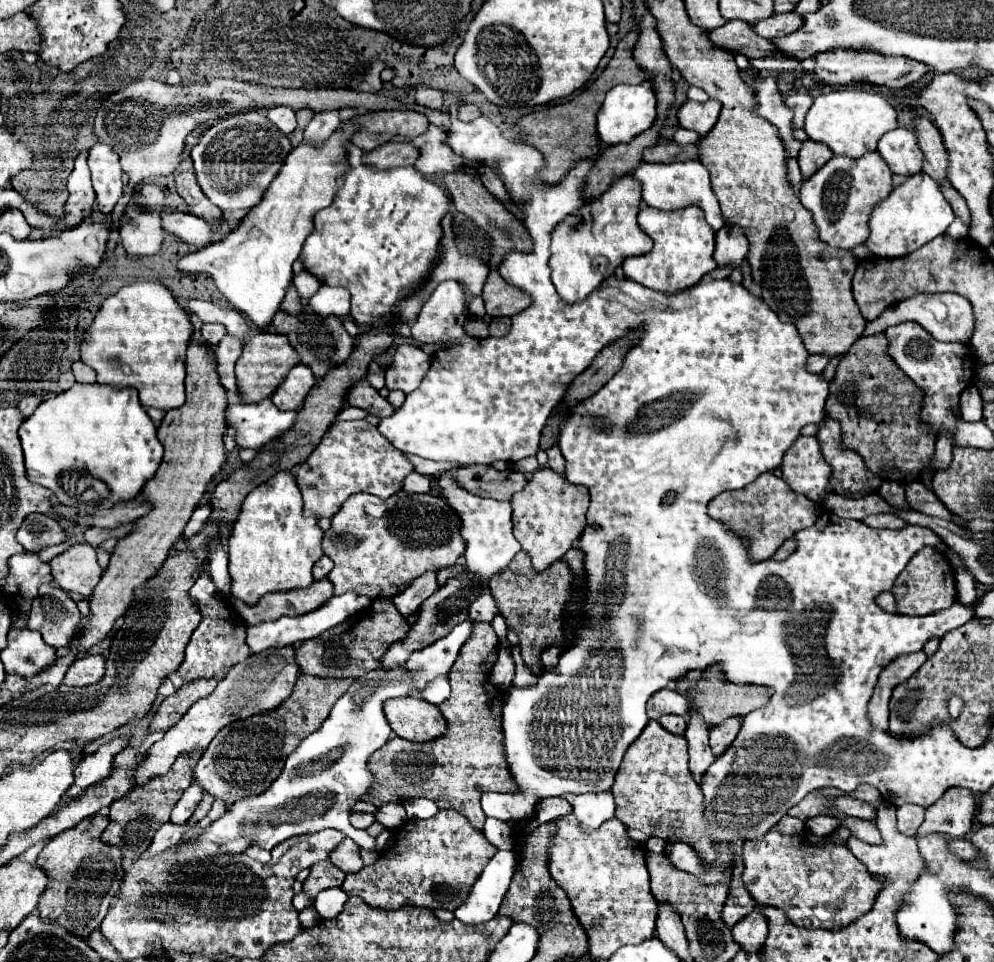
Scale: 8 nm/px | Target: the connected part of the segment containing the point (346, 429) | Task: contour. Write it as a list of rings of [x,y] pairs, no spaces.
[[[365,419],[337,421],[315,447],[315,451],[299,465],[295,479],[301,489],[305,515],[333,517],[343,501],[353,493],[373,493],[381,499],[391,497],[403,485],[403,479],[413,471],[405,455],[395,449],[377,427]]]

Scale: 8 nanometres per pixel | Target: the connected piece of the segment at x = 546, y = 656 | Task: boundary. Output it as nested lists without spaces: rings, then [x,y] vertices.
[[[555,645],[555,649],[551,649],[551,647],[547,647],[545,649],[545,653],[543,653],[543,667],[547,669],[547,671],[555,671],[555,667],[557,667],[557,661],[559,661],[559,651],[561,651],[561,647],[563,645]]]

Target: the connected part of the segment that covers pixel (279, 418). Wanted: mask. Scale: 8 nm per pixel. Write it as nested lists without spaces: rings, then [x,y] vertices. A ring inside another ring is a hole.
[[[267,397],[261,403],[235,403],[227,407],[227,423],[237,429],[237,445],[261,449],[277,435],[289,431],[295,425],[297,411],[279,411]]]

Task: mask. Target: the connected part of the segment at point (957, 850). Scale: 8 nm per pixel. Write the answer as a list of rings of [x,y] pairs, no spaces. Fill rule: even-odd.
[[[949,839],[949,841],[947,841],[947,847],[949,847],[951,853],[955,853],[957,857],[961,857],[961,859],[965,859],[965,861],[967,861],[967,859],[975,859],[975,855],[977,855],[977,853],[975,853],[977,849],[975,849],[967,839]]]

